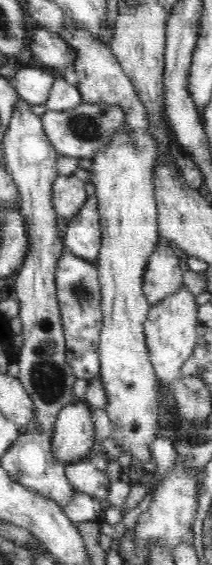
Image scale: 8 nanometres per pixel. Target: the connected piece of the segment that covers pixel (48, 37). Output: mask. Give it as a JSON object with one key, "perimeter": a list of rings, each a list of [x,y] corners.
{"perimeter":[[[37,27],[32,35],[29,34],[29,51],[39,61],[43,69],[56,69],[69,84],[77,83],[74,74],[74,60],[77,54],[65,42],[47,28]]]}

